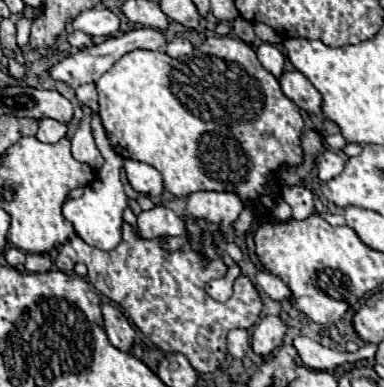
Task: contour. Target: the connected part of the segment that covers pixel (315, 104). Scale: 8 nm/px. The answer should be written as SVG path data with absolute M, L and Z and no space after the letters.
M301 72L283 74L281 86L285 96L291 98L299 108L321 116L321 94Z

